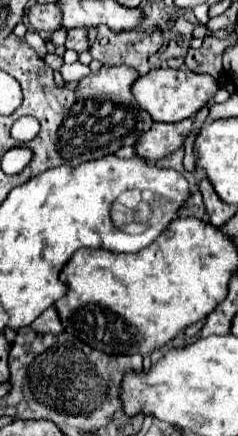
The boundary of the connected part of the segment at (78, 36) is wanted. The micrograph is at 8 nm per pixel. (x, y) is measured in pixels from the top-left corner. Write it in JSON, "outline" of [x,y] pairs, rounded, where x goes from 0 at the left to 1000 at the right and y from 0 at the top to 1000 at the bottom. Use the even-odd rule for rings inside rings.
{"outline":[[[286,69],[286,73],[277,73],[277,110],[303,110],[303,115],[319,115],[319,119],[370,115],[361,69]]]}

